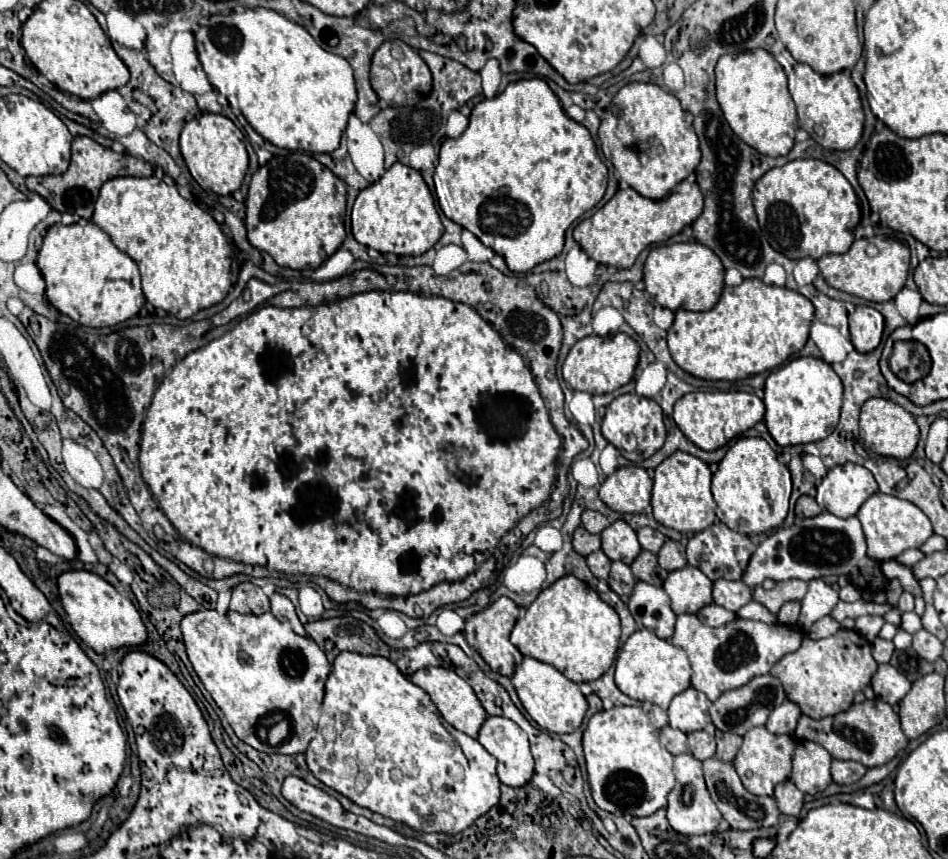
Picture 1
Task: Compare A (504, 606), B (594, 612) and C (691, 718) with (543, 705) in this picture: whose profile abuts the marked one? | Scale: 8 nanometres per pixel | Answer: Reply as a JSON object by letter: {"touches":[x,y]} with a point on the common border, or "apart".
{"A":{"touches":[517,666]},"B":{"touches":[554,667]},"C":"apart"}

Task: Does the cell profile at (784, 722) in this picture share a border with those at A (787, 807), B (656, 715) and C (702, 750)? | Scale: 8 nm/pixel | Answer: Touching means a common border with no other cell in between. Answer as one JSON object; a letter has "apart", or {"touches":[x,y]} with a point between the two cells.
{"A":"apart","B":"apart","C":"apart"}

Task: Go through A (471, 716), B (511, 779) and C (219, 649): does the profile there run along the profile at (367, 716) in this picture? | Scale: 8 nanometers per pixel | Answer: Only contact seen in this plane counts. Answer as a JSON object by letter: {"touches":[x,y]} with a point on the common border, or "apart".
{"A":{"touches":[439,710]},"B":{"touches":[493,757]},"C":{"touches":[320,708]}}

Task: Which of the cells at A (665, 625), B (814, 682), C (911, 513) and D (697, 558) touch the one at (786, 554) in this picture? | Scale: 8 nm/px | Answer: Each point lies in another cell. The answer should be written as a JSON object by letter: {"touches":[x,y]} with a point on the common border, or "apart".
{"A":"apart","B":"apart","C":{"touches":[866,541]},"D":{"touches":[749,560]}}

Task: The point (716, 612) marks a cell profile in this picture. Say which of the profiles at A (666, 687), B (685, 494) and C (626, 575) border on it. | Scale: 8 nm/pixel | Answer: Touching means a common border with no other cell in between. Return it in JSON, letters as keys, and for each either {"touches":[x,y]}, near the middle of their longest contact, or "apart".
{"A":"apart","B":"apart","C":"apart"}

